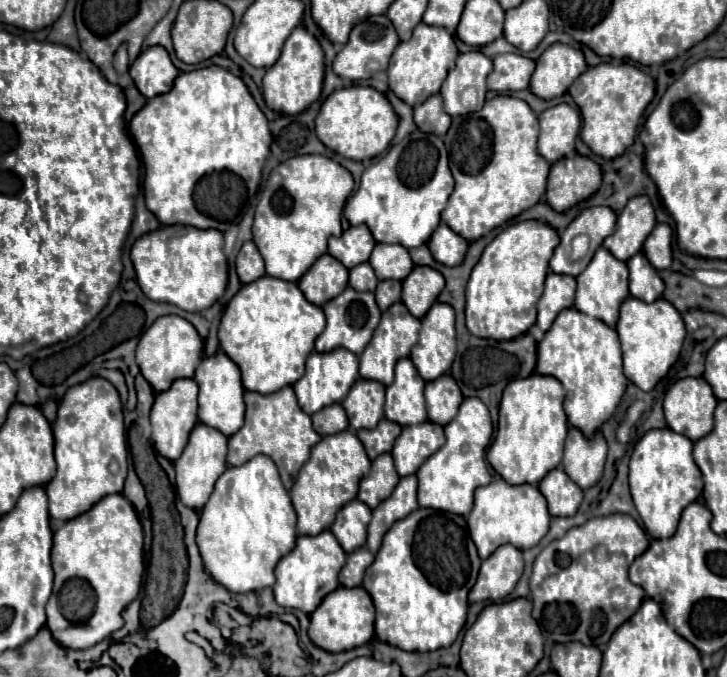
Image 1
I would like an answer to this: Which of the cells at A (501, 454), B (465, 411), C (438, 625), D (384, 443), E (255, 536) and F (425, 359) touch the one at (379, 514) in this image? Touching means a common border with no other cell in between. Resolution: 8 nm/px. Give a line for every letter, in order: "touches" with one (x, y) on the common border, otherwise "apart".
A: apart
B: touches (416, 490)
C: touches (392, 525)
D: apart
E: apart
F: apart

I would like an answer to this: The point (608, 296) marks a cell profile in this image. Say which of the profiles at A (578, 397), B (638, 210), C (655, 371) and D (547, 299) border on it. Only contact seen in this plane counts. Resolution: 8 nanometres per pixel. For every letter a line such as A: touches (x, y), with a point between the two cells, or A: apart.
A: touches (593, 317)
B: touches (612, 255)
C: touches (619, 310)
D: touches (575, 291)

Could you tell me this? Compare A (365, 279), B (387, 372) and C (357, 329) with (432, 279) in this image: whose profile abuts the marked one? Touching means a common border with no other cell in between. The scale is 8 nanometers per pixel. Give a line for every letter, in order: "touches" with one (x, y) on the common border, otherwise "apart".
A: apart
B: touches (409, 310)
C: apart

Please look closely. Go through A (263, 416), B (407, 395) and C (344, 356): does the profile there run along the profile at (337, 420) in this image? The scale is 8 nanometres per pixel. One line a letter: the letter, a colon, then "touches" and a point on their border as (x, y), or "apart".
A: touches (313, 427)
B: apart
C: touches (324, 407)

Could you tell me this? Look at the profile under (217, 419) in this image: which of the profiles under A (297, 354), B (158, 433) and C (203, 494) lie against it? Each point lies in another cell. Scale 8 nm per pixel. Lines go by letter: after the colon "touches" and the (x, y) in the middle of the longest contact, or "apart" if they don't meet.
A: touches (235, 365)
B: touches (196, 399)
C: touches (214, 428)

